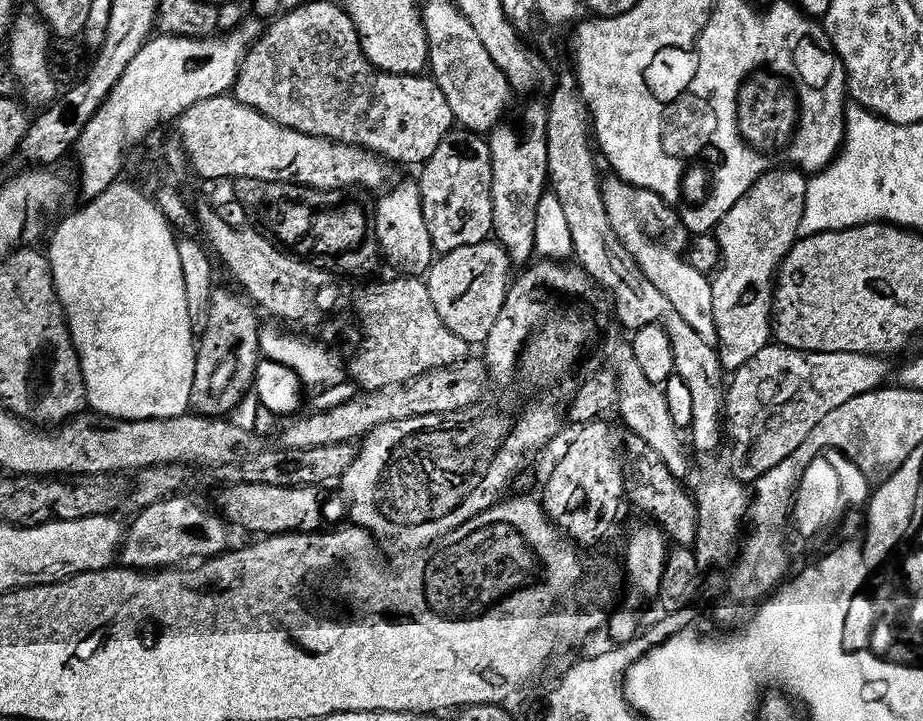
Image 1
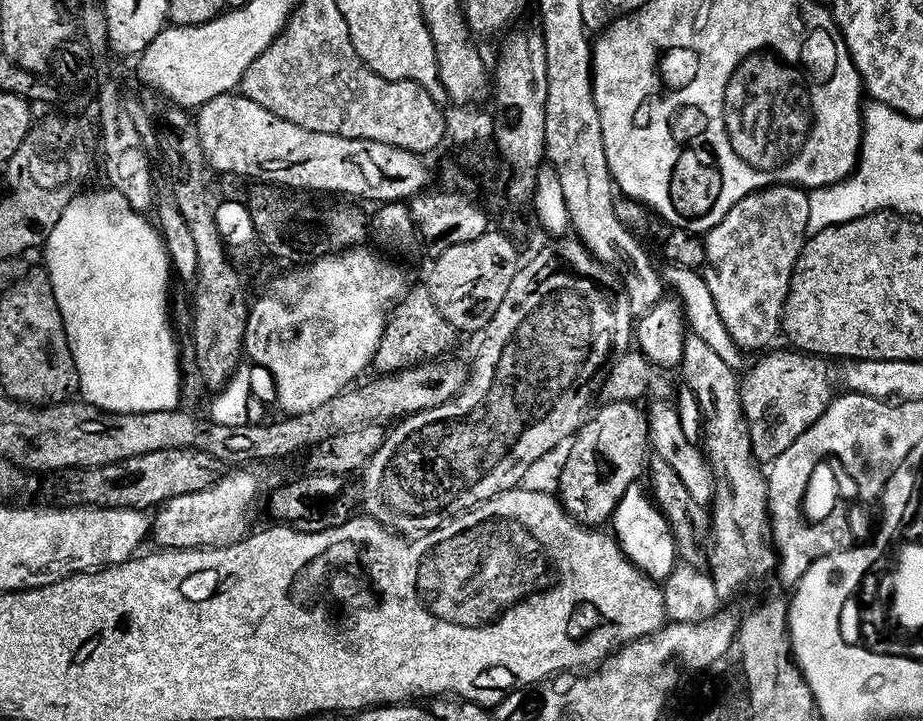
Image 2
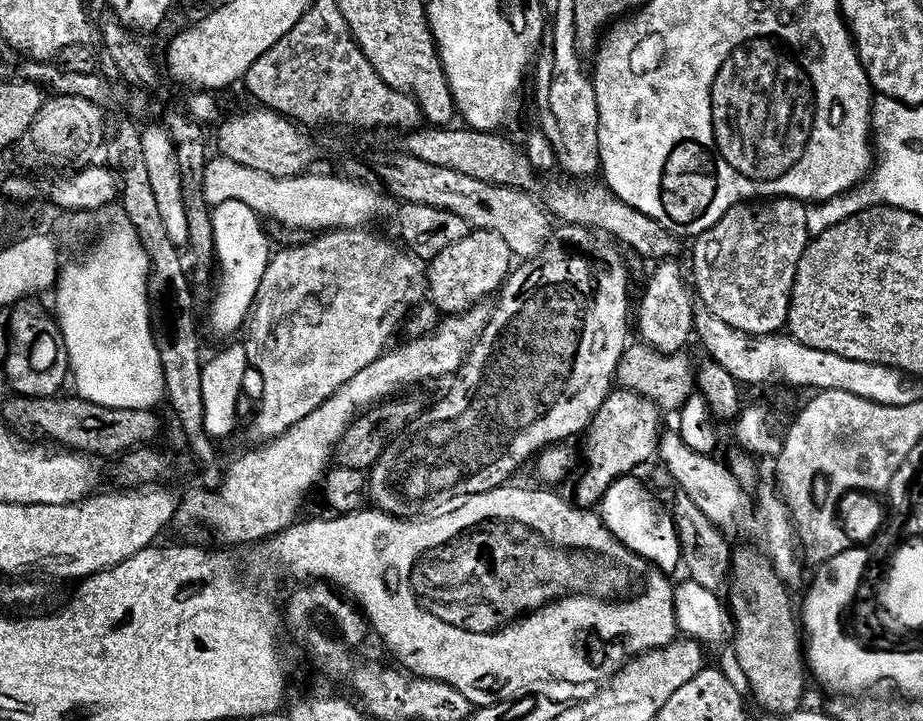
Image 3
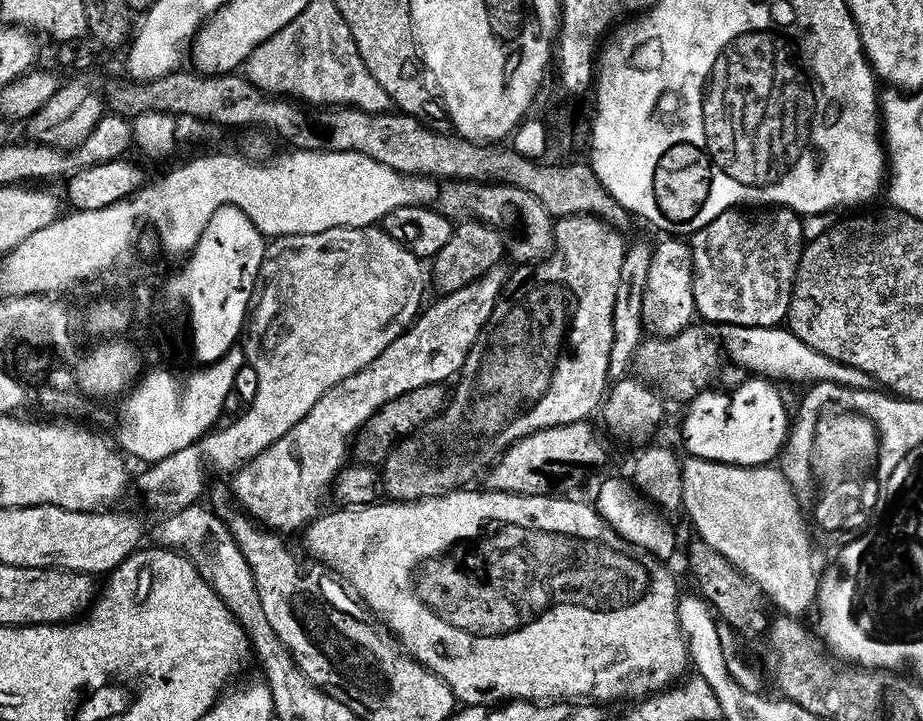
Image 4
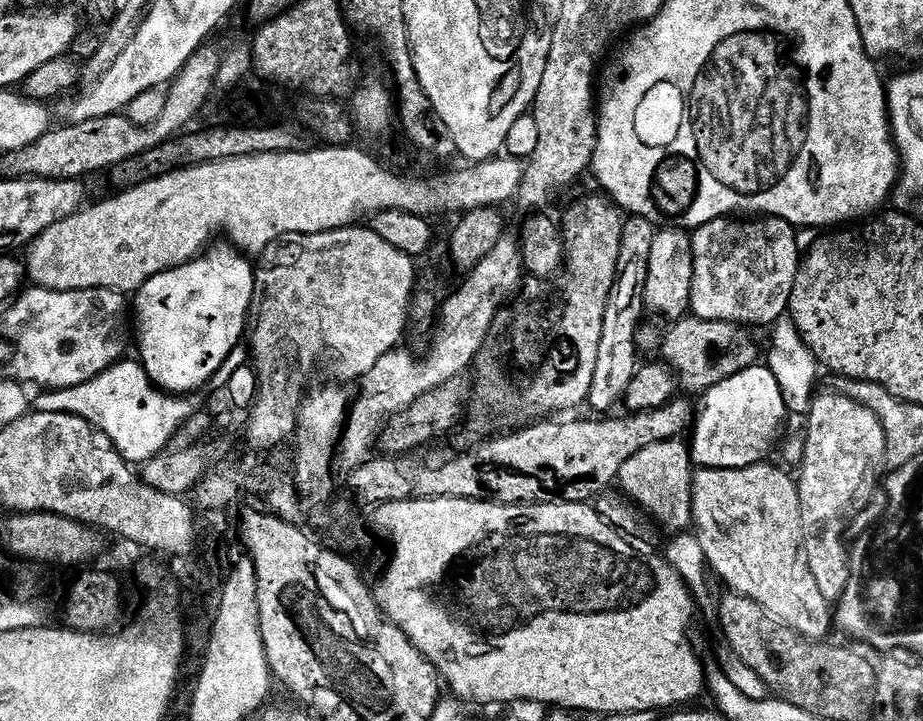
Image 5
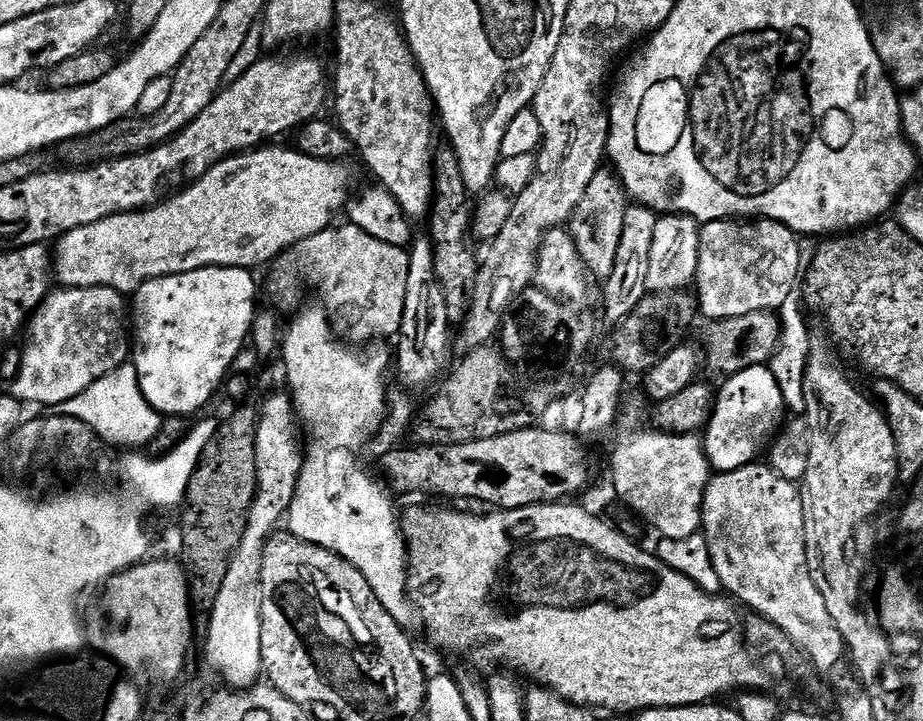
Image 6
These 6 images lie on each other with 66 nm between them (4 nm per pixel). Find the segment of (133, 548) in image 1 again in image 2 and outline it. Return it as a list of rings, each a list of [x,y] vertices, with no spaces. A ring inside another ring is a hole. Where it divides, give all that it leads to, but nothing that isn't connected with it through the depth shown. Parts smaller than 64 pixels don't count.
[[[232,470],[223,480],[201,493],[169,500],[155,513],[151,539],[163,551],[200,551],[203,548],[229,548],[249,535],[248,519],[260,496],[260,480],[252,470]]]

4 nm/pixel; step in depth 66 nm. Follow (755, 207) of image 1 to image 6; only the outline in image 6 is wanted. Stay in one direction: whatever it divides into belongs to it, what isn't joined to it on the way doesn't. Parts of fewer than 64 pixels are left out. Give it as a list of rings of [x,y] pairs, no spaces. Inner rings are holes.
[[[777,220],[707,221],[700,229],[700,253],[694,281],[694,295],[703,319],[711,322],[755,311],[775,313],[779,310],[802,276],[799,242],[797,233]]]

